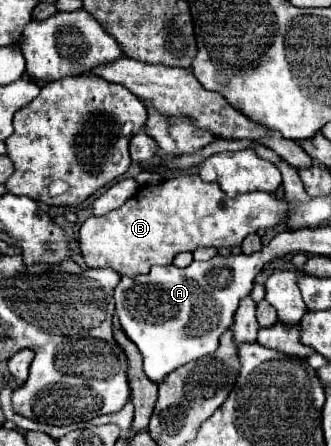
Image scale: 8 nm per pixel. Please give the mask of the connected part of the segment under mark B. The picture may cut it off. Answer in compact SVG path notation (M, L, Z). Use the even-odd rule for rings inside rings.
M182 174L176 178L166 180L164 184L158 186L142 186L134 198L130 198L122 208L98 218L90 216L82 226L80 226L80 252L90 268L112 268L122 276L136 276L136 274L146 274L154 264L158 266L168 266L172 264L174 256L178 252L194 252L196 248L206 248L206 246L240 246L242 240L248 234L258 232L260 228L272 228L286 220L286 196L278 198L276 194L266 194L266 192L250 192L250 194L240 194L236 198L228 198L218 184L208 184L202 182L200 176L196 174Z

